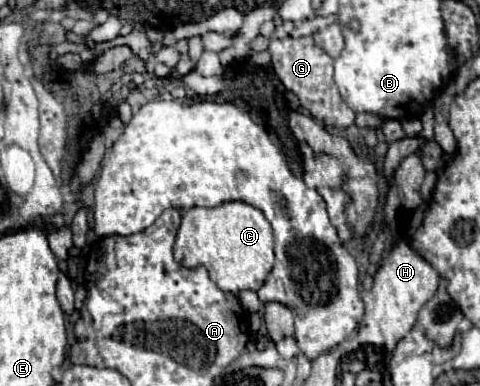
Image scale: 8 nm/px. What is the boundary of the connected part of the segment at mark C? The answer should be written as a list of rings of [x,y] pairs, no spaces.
[[[228,201],[218,207],[192,207],[182,213],[182,225],[174,243],[174,257],[184,267],[204,265],[210,279],[228,293],[244,289],[258,291],[274,265],[274,237],[272,227],[260,209]]]

